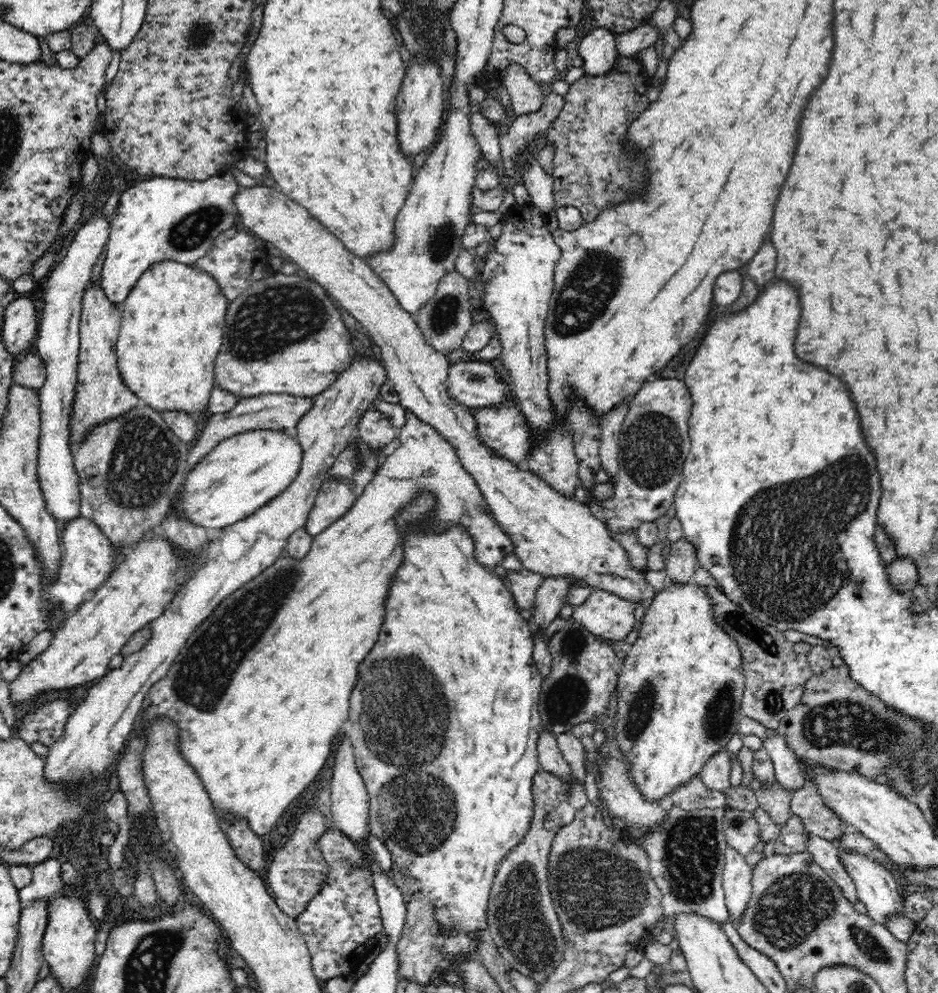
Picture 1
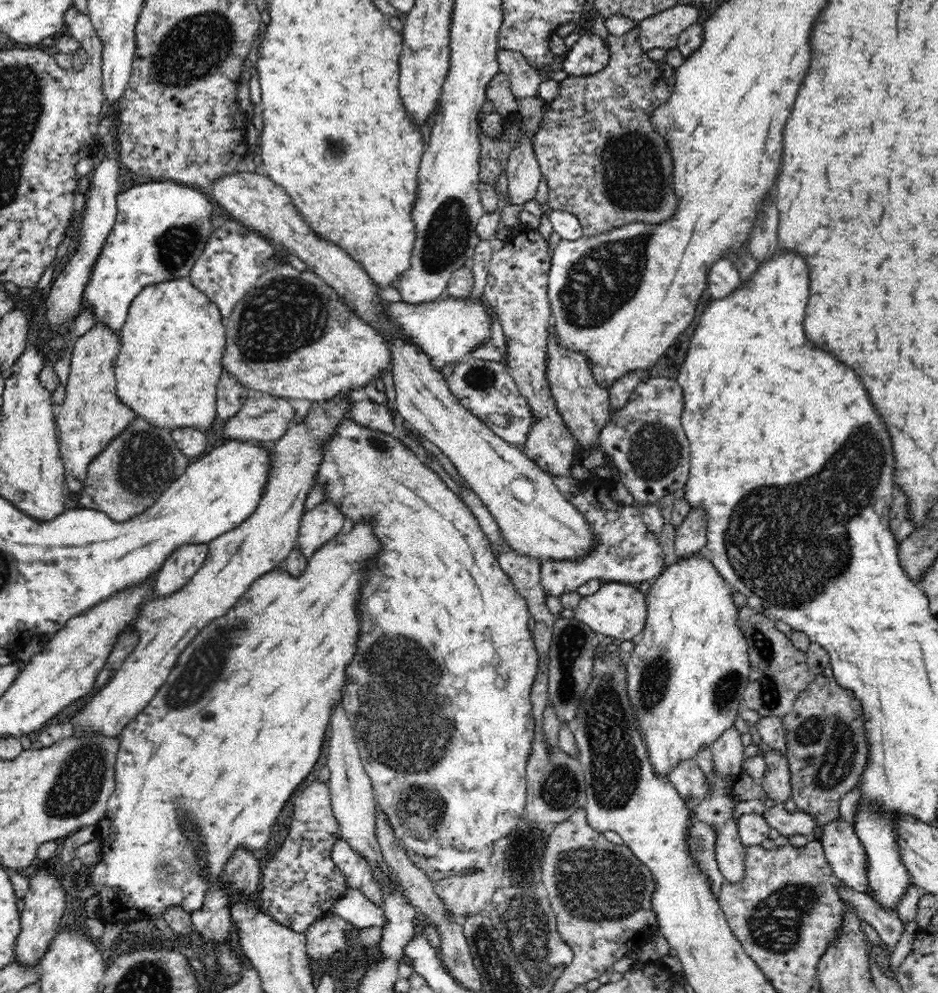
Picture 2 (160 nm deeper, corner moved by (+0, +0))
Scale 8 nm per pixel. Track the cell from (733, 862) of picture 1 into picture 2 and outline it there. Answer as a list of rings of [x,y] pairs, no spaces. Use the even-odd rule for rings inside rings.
[[[710,746],[699,748],[698,754],[693,760],[698,765],[698,769],[705,774],[709,786],[706,796],[694,808],[695,818],[715,828],[717,832],[715,859],[717,860],[718,868],[723,874],[724,880],[732,884],[739,883],[744,876],[746,847],[742,844],[740,835],[738,835],[738,825],[736,825],[738,818],[732,815],[732,810],[734,810],[736,802],[738,802],[731,794],[732,779],[726,779],[726,777],[720,777],[718,773],[714,773],[715,763],[713,762]]]

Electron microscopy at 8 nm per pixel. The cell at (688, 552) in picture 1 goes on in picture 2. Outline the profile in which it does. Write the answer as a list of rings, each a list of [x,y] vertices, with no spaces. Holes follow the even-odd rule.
[[[692,507],[678,527],[675,536],[676,558],[683,559],[705,553],[707,543],[706,511],[702,507]]]

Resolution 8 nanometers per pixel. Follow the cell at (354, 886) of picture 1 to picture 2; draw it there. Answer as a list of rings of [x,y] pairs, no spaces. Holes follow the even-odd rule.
[[[330,912],[316,918],[305,932],[307,953],[318,962],[332,962],[337,950],[347,952],[347,936],[354,929],[358,929],[357,926]]]

